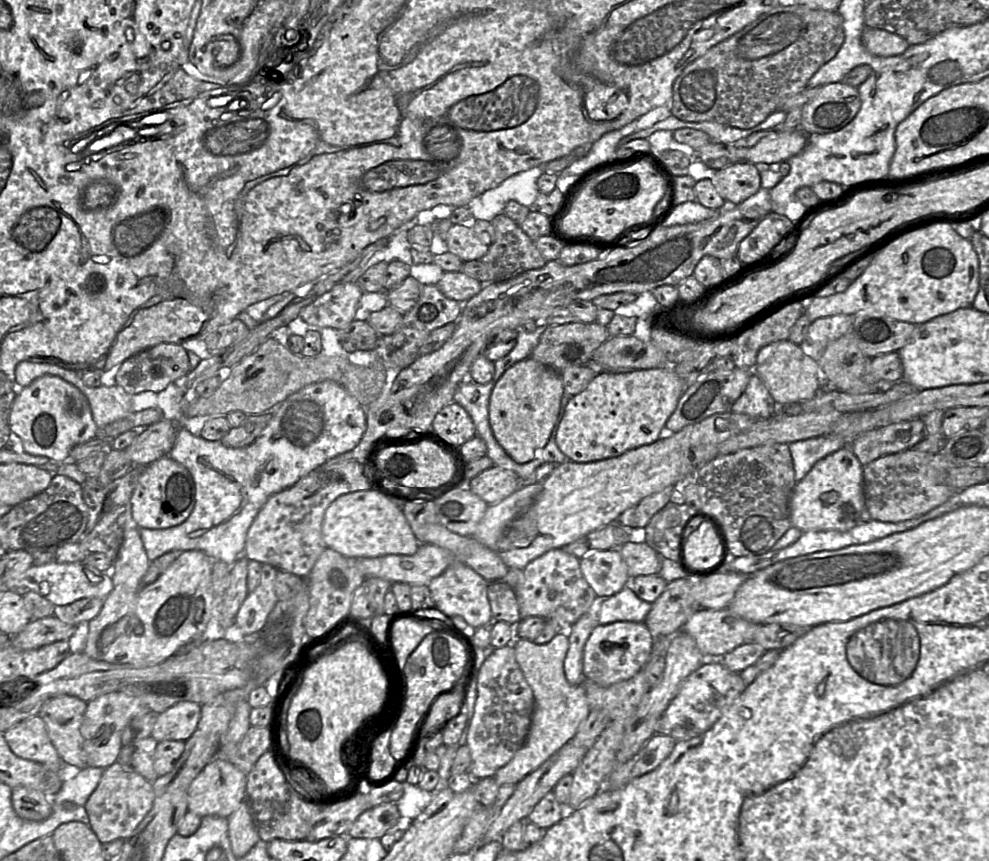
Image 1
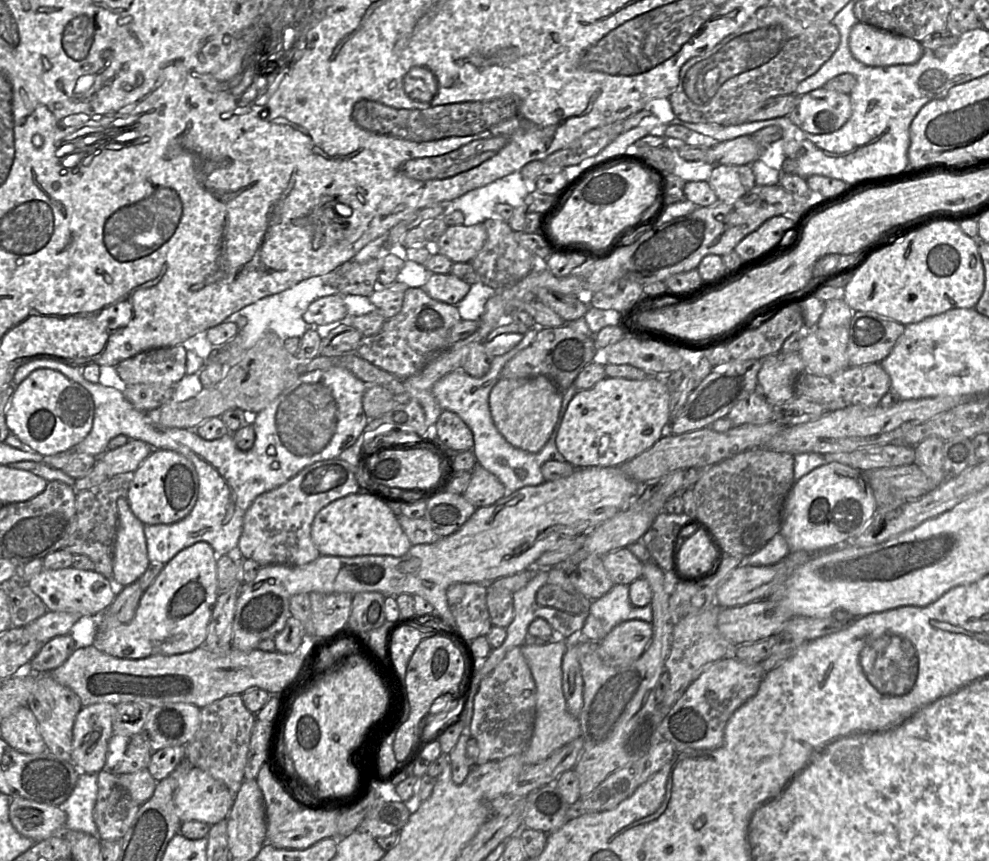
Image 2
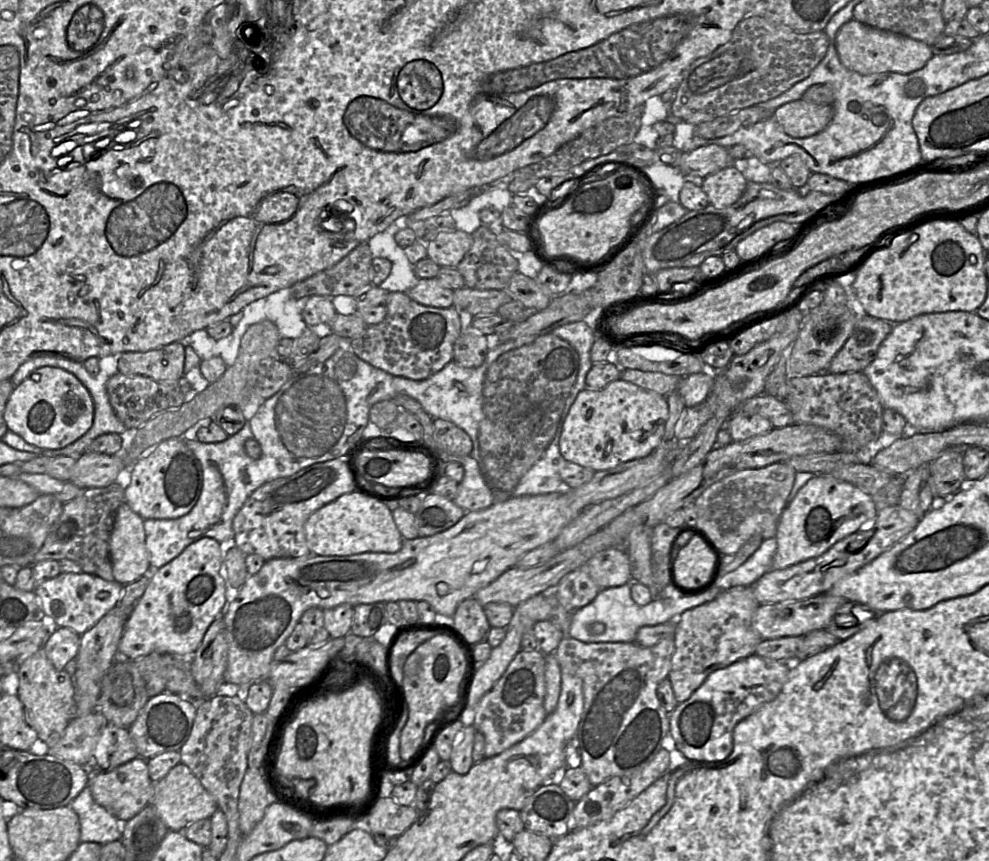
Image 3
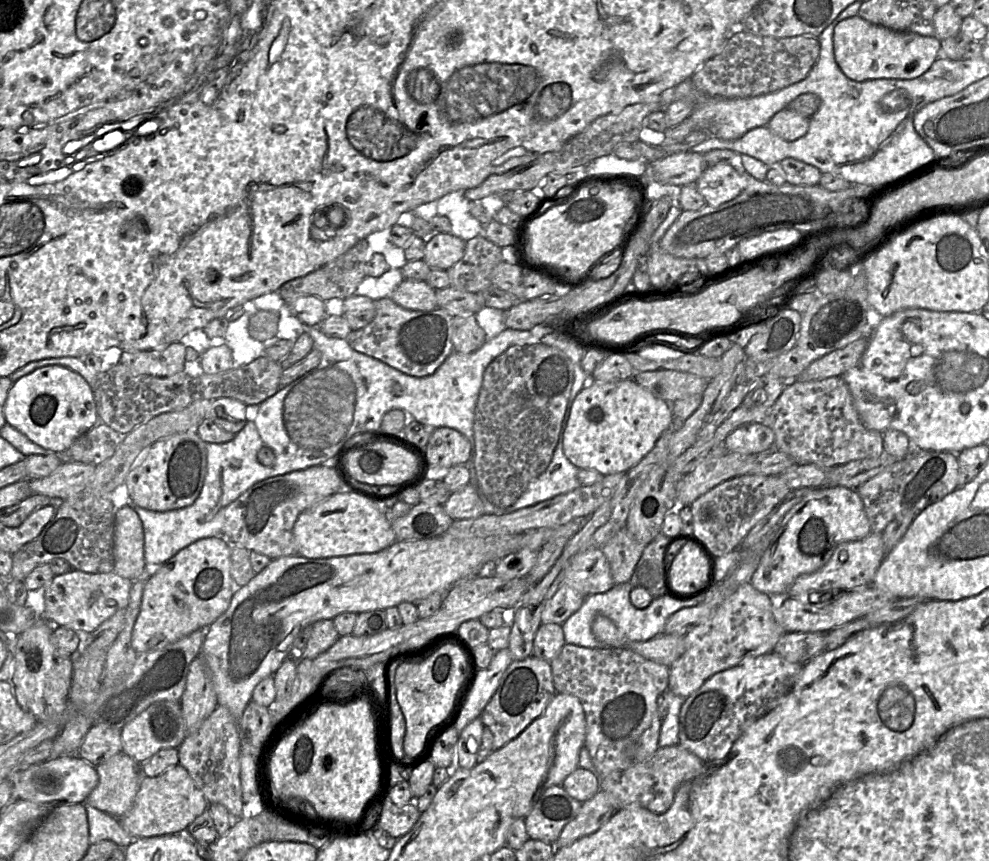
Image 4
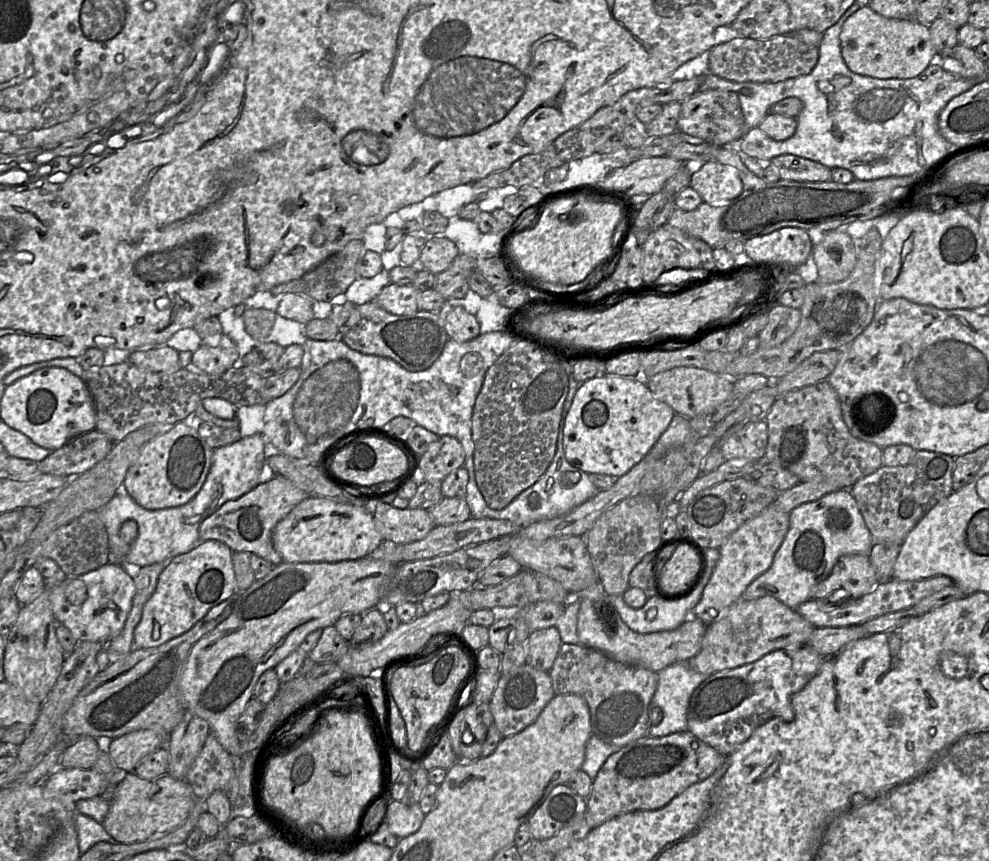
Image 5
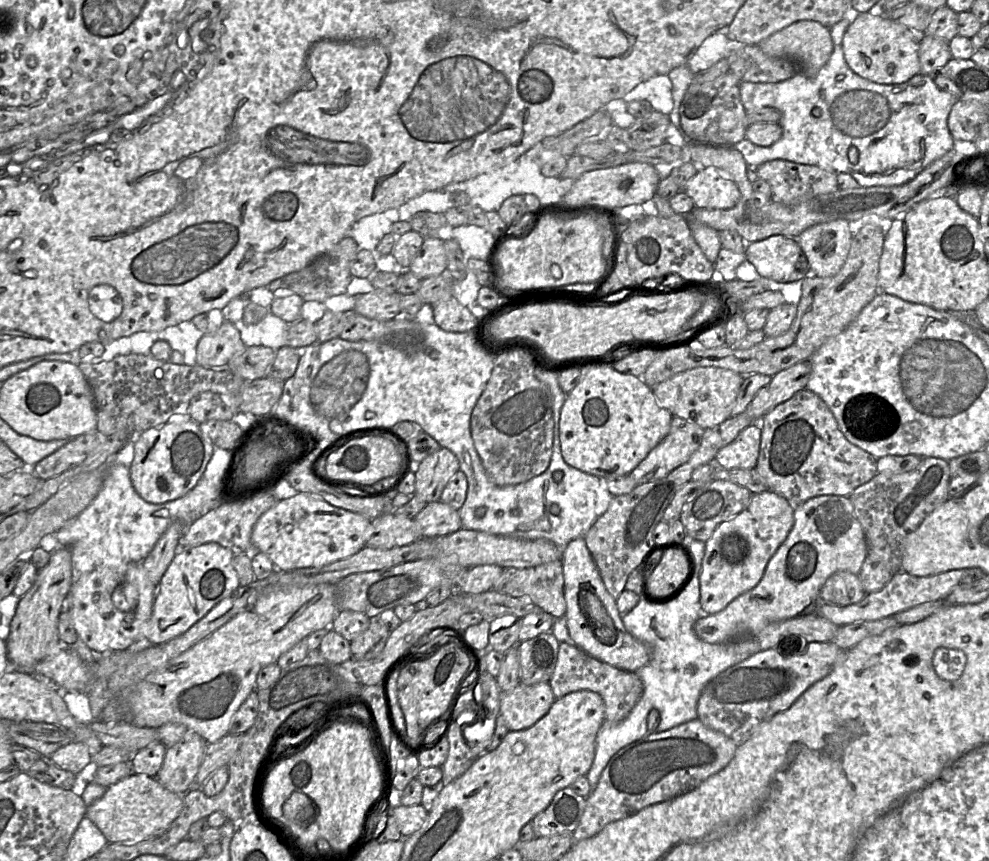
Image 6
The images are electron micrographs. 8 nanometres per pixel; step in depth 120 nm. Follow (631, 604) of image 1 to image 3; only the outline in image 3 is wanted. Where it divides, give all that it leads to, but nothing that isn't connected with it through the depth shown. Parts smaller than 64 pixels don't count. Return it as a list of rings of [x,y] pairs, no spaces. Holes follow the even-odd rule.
[[[630,583],[620,587],[601,589],[591,603],[572,613],[566,636],[585,643],[635,642],[637,631],[641,627],[675,622],[684,611],[713,600],[720,592],[722,592],[721,588],[716,586],[698,596],[679,598],[672,595],[671,597],[654,598],[649,604],[639,606],[631,597]],[[593,622],[603,623],[606,627],[605,631],[601,634],[590,633],[589,626]]]

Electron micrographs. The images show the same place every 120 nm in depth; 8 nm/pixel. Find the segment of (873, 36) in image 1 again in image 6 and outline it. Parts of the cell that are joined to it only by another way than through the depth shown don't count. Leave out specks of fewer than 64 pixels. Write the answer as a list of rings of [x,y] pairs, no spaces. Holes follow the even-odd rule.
[[[864,12],[844,34],[844,56],[851,70],[862,78],[879,84],[903,83],[920,74],[919,48],[923,37],[924,32],[897,23],[882,12]]]

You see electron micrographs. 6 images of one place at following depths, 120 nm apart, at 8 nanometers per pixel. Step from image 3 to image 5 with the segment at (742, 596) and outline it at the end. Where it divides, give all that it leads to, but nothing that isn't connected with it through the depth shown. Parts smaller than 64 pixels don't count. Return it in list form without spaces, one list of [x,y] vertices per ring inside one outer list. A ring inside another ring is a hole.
[[[772,596],[753,600],[740,598],[718,620],[707,625],[701,650],[688,661],[688,665],[693,670],[710,676],[724,669],[755,662],[774,650],[804,647],[813,630],[814,626],[796,610]]]

